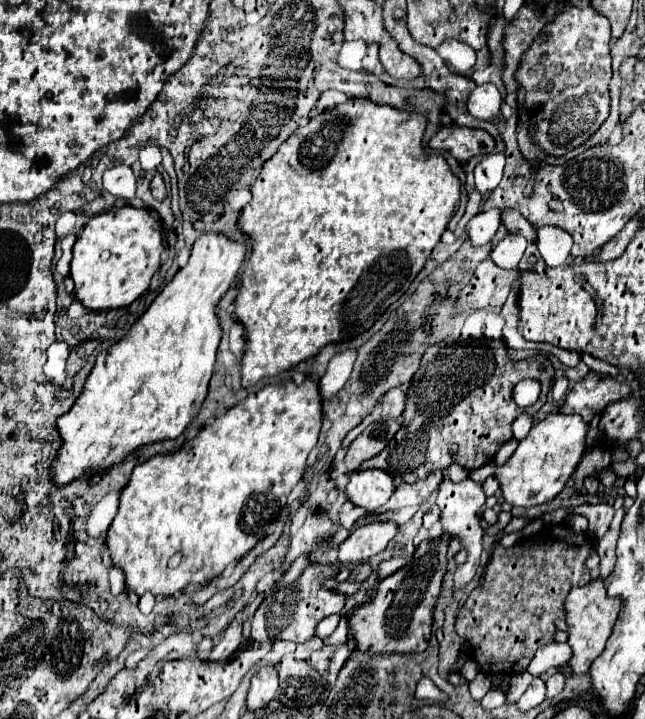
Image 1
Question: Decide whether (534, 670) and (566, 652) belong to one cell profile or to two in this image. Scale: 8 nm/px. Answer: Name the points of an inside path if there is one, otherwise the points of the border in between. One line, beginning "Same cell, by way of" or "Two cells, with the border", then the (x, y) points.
Same cell, by way of (548, 655)

